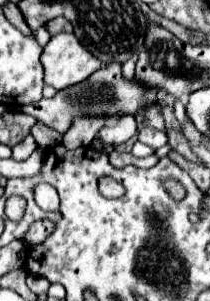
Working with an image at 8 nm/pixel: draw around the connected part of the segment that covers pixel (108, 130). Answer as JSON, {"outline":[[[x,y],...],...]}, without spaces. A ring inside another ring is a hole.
{"outline":[[[121,115],[119,121],[115,121],[111,125],[105,125],[99,131],[99,139],[103,143],[109,143],[109,145],[119,145],[119,143],[129,141],[135,133],[137,133],[135,117],[133,115]]]}

